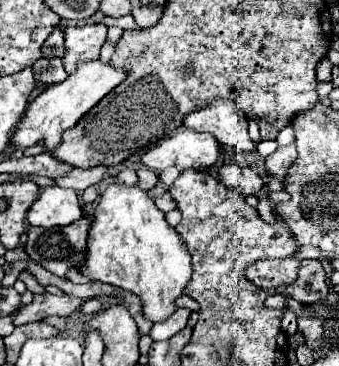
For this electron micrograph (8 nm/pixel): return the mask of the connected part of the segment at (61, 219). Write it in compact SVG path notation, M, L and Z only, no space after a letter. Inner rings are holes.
M48 186L42 196L30 206L26 222L30 226L68 226L82 218L82 206L78 194L72 188Z

